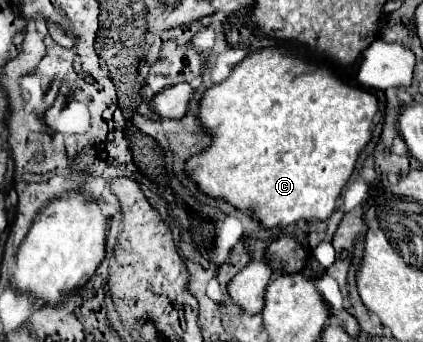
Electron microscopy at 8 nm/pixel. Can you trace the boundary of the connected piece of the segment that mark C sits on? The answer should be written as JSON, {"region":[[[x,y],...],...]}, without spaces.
{"region":[[[264,47],[250,51],[232,75],[210,87],[200,103],[200,121],[214,135],[214,143],[186,163],[186,171],[198,187],[222,197],[236,209],[252,211],[264,227],[294,225],[300,219],[328,219],[342,187],[348,183],[360,151],[372,139],[372,121],[378,113],[378,97],[342,81],[332,65],[310,59],[306,51],[290,47]]]}

